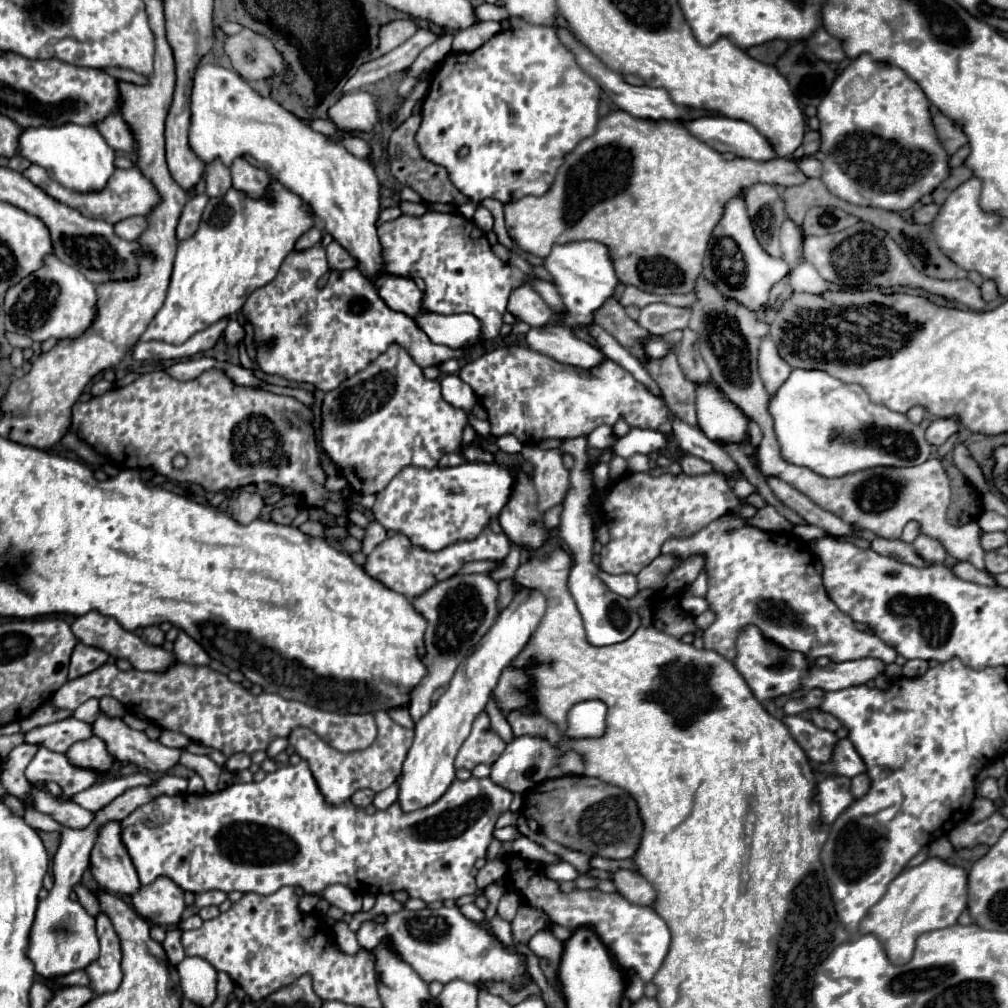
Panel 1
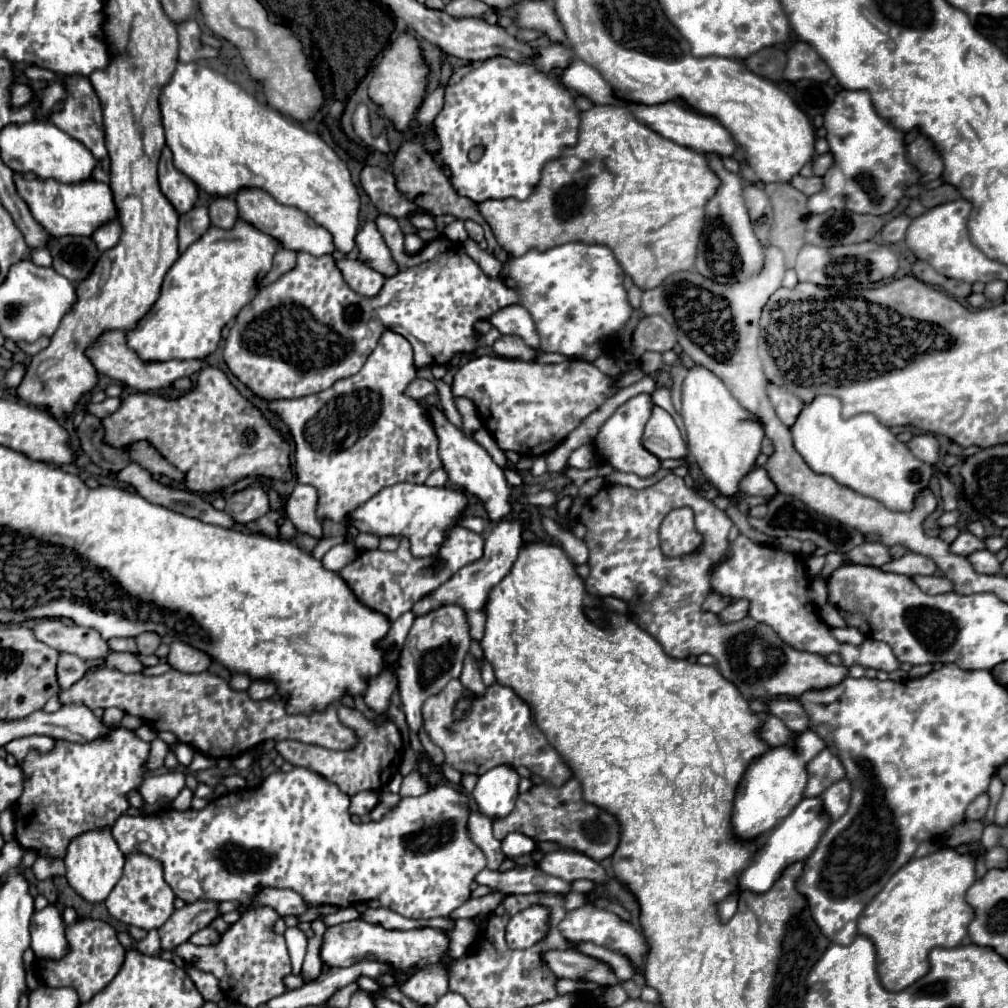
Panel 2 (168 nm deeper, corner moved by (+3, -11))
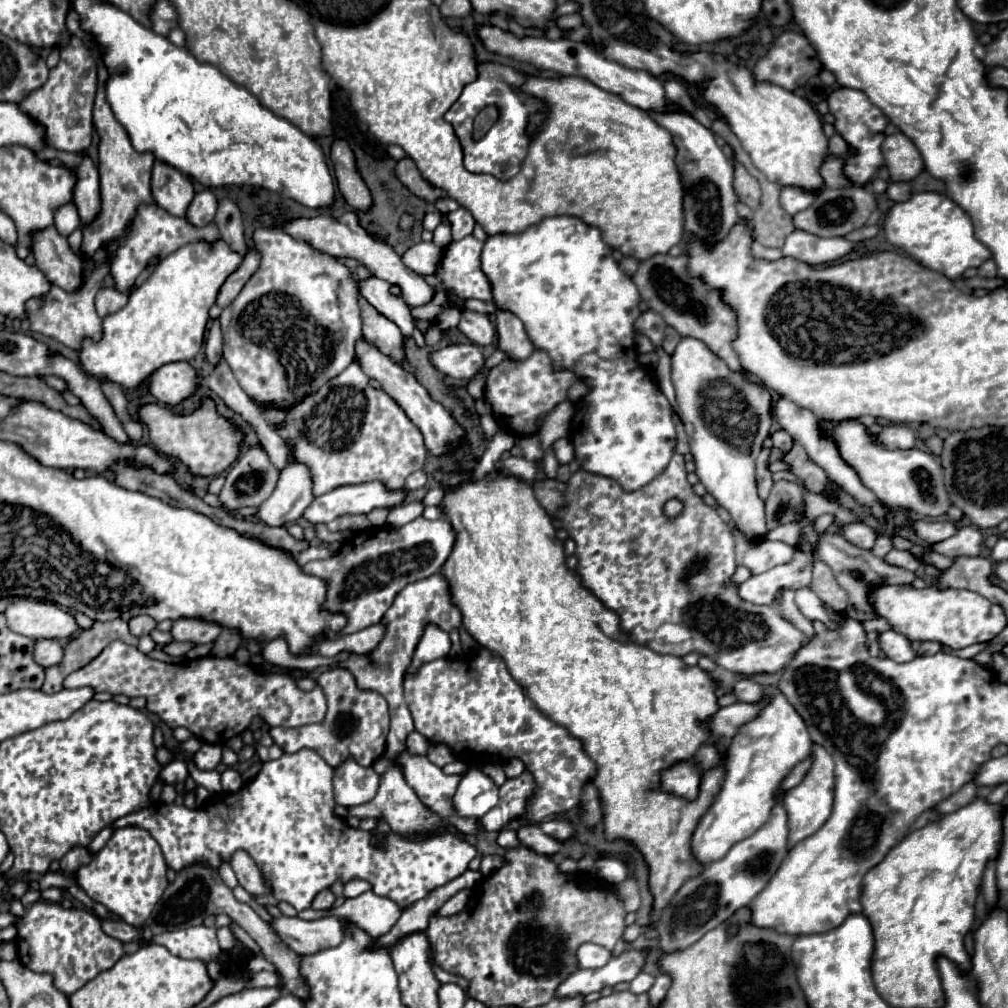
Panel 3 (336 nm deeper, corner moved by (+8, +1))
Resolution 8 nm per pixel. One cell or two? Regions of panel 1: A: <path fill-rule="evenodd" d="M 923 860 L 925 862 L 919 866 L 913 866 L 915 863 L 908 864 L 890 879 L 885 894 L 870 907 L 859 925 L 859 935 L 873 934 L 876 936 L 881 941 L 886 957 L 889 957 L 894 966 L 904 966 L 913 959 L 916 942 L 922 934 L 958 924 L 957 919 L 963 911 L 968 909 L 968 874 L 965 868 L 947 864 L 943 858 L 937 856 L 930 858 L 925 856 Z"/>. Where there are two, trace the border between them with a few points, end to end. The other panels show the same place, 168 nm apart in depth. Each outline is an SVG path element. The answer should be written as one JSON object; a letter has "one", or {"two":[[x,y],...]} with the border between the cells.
{"A":"one"}

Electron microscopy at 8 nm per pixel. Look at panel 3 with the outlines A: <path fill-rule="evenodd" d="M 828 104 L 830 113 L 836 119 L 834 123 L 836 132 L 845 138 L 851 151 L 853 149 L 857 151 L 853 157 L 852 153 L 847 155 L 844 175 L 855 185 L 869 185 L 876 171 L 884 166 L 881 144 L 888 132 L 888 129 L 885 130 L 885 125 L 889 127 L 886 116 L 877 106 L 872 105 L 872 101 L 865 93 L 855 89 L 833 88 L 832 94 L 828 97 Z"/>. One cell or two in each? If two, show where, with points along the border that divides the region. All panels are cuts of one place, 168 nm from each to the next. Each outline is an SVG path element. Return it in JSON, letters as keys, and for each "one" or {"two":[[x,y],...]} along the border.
{"A":"one"}

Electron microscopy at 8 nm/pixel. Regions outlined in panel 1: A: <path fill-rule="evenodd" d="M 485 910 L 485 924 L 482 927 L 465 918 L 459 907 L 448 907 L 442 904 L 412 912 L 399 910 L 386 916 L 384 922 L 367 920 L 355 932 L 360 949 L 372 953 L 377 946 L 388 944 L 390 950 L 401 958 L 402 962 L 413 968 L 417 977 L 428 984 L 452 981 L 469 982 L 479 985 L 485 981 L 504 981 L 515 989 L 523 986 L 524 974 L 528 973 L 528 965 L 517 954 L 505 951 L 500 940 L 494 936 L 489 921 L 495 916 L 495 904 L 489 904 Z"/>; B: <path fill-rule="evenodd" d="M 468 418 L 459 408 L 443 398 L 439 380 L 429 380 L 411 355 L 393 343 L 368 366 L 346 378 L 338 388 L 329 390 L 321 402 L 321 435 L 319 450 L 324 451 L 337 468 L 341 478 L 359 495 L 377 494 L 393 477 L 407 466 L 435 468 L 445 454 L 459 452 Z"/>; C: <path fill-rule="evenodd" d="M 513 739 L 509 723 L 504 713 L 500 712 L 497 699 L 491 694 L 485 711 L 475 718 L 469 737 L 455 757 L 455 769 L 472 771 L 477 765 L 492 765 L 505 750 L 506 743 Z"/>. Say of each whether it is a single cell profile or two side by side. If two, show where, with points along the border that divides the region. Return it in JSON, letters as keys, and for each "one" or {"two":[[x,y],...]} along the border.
{"A":"one","B":"one","C":{"two":[[485,711],[490,726],[505,743]]}}

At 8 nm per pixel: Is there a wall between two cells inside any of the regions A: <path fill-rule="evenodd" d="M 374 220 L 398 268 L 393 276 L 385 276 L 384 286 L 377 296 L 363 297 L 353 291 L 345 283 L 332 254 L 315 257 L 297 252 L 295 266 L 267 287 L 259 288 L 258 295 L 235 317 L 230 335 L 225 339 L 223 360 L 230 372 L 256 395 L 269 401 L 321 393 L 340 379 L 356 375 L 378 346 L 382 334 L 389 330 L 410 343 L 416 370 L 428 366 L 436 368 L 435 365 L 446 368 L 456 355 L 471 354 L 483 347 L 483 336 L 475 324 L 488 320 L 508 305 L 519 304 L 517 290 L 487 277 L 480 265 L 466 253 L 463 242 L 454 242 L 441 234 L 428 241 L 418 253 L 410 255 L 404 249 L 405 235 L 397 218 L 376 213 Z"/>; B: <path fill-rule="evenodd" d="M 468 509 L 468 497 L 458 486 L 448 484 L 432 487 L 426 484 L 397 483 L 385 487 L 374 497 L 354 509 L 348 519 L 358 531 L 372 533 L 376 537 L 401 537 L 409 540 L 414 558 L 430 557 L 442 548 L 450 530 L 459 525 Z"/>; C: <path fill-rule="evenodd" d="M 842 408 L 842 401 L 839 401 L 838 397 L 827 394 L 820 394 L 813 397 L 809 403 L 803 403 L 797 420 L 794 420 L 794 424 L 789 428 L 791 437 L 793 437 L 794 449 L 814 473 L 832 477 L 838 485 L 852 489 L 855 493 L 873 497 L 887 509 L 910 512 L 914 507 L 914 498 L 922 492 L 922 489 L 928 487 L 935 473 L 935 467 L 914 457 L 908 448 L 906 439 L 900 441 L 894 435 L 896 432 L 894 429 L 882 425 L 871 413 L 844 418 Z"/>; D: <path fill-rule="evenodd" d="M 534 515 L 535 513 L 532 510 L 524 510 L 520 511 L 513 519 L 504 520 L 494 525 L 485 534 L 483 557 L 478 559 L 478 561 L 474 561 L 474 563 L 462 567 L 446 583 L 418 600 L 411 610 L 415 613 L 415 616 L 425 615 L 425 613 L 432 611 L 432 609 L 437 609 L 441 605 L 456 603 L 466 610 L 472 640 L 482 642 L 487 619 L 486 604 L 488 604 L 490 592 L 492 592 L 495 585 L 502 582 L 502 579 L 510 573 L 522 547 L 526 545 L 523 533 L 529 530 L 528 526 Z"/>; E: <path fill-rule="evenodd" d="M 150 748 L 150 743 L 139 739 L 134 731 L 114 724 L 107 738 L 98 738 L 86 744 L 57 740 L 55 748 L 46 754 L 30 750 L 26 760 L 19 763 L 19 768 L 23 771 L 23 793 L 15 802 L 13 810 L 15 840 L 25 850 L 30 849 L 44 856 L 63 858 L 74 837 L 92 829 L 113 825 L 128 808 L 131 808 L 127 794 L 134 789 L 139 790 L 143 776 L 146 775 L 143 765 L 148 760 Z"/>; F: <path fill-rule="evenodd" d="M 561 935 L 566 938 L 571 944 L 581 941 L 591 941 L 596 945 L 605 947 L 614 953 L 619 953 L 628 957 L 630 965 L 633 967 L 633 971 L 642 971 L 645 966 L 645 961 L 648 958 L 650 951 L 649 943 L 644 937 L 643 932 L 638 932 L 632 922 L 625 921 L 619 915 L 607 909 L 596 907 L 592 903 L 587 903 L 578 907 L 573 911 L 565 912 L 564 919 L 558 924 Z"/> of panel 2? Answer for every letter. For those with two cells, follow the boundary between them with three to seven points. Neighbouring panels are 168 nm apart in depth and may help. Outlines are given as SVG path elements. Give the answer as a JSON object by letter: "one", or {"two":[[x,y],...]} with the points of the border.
{"A":"one","B":"one","C":"one","D":"one","E":"one","F":"one"}

